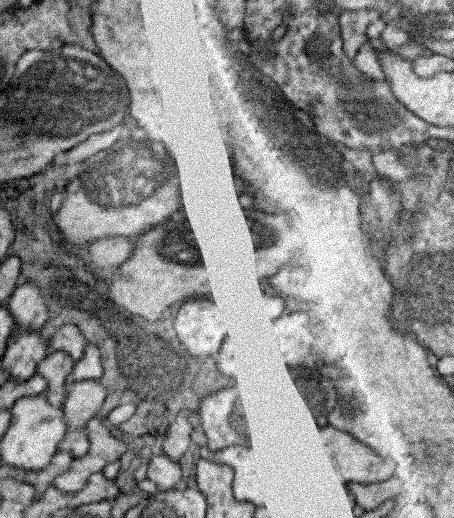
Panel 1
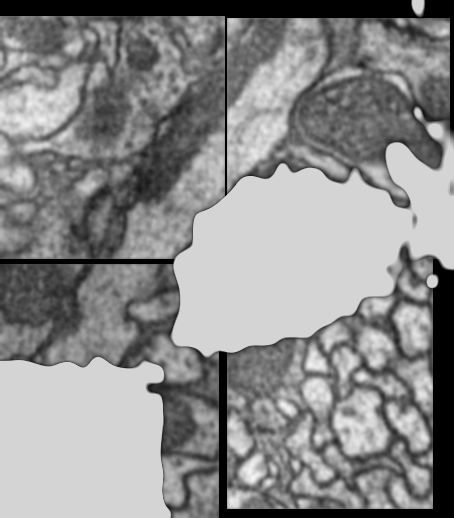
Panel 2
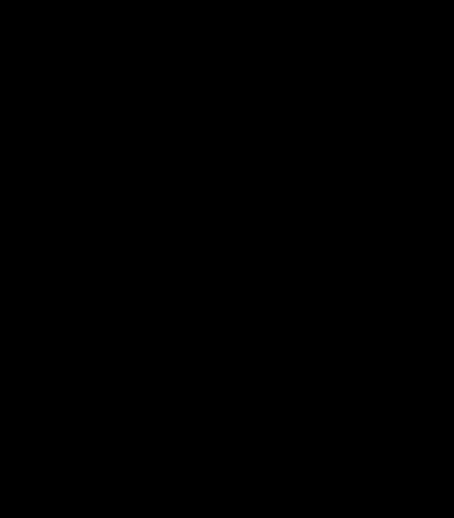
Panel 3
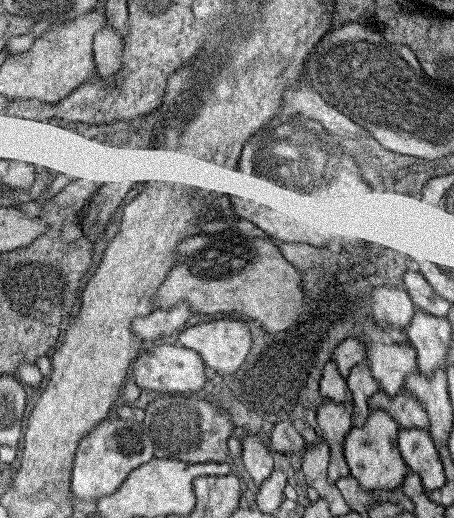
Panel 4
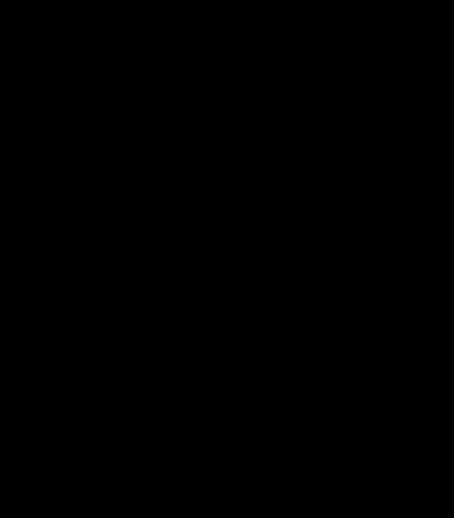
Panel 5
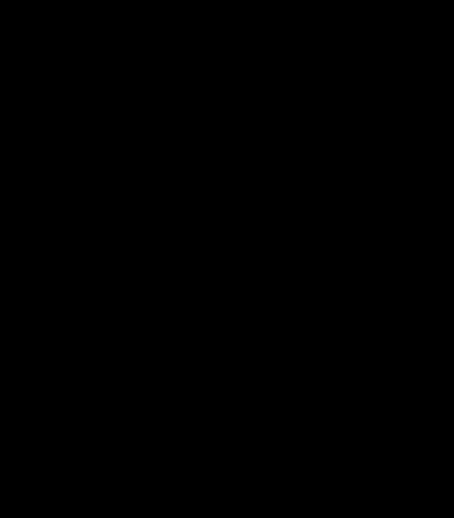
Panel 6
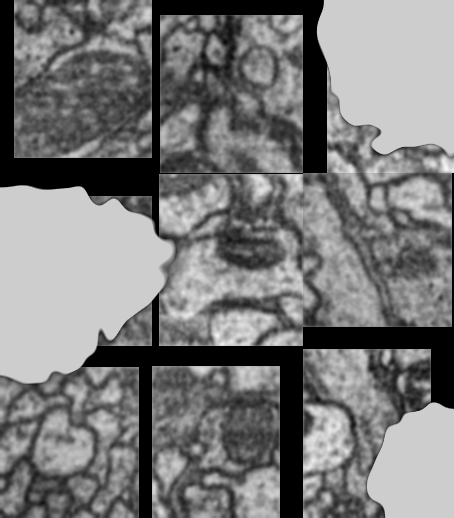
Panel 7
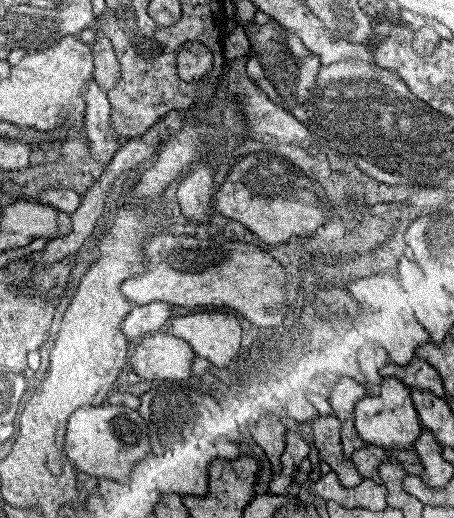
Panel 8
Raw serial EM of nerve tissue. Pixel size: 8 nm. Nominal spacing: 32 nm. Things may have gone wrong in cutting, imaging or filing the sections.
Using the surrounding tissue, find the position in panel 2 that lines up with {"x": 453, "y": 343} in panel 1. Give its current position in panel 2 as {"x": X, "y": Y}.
{"x": 14, "y": 342}

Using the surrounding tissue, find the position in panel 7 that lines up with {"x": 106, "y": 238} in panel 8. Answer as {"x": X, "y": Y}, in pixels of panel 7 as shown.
{"x": 335, "y": 212}

